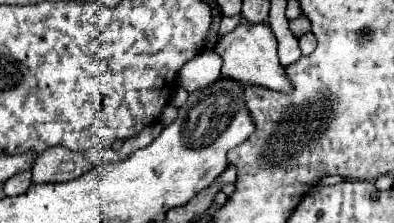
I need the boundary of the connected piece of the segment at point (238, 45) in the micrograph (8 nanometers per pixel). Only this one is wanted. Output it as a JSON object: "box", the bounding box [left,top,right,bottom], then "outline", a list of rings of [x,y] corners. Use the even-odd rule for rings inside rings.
{"box":[214,20,292,92],"outline":[[[242,20],[232,32],[228,34],[218,34],[214,52],[222,56],[224,64],[222,64],[222,76],[224,78],[232,78],[244,84],[256,84],[256,86],[264,86],[264,88],[272,88],[272,90],[282,90],[282,92],[290,92],[292,84],[288,82],[282,64],[278,62],[278,54],[276,54],[276,36],[270,30],[268,24],[248,24],[248,20]]]}

